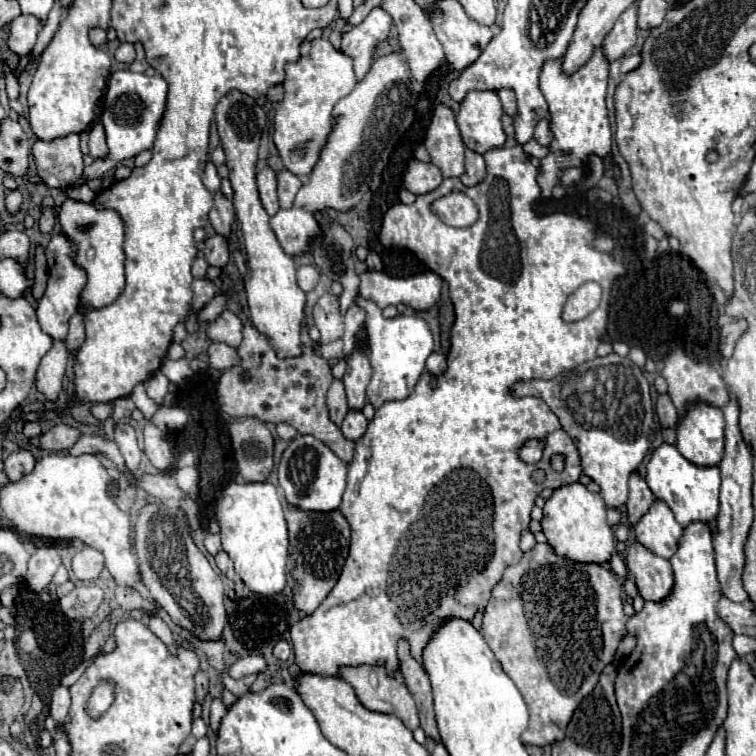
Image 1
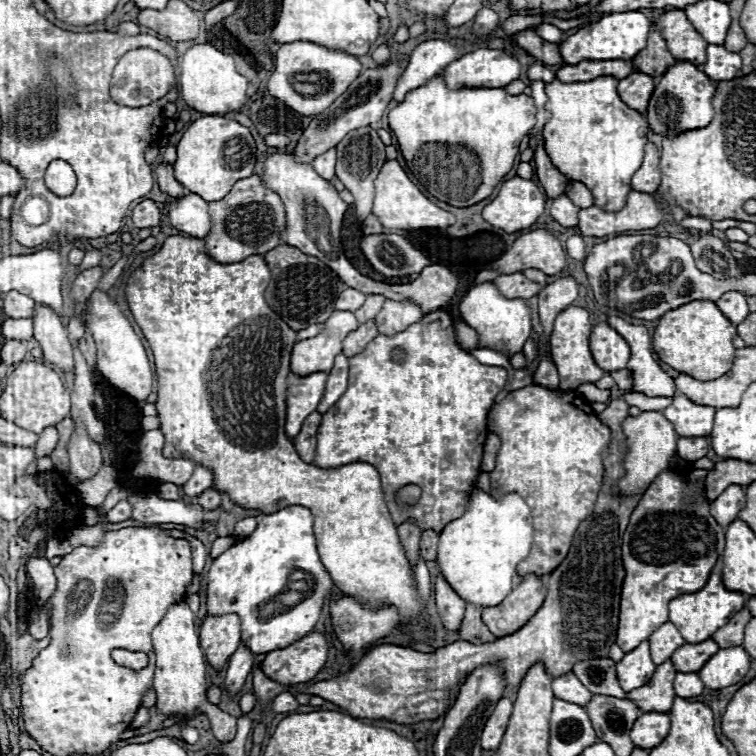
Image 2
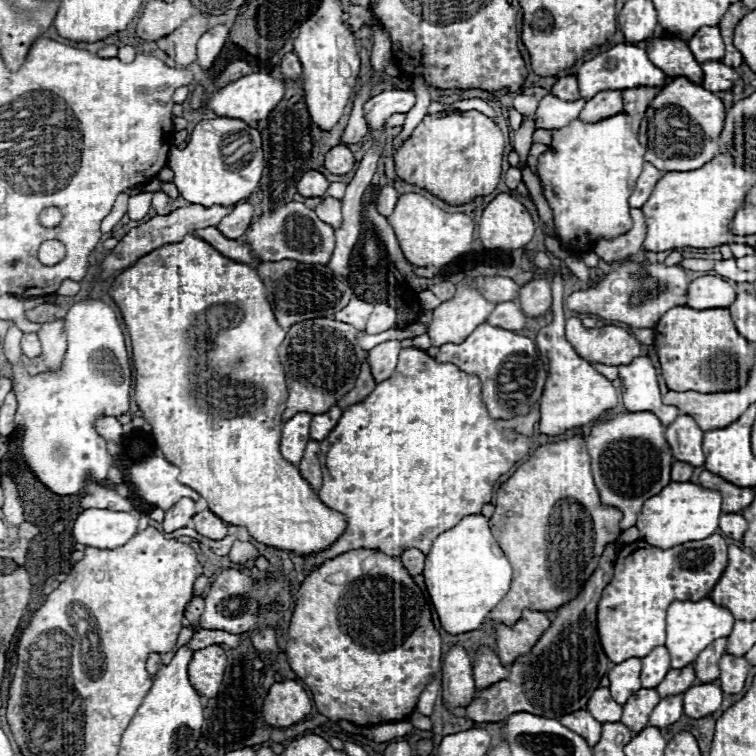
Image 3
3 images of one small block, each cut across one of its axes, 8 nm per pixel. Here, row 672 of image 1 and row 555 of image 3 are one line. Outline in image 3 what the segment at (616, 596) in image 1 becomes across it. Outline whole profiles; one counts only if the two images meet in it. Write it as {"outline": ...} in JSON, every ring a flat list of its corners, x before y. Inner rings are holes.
{"outline":[[574,436,536,448,534,454,506,482,502,482,496,492,496,512,490,518,490,530,502,546,504,554,510,558,514,580,508,594,490,612,490,618,496,624,506,622,508,626,512,626,514,622,518,622,526,606,546,612,556,610,558,606,562,606,562,602,574,598,574,594,578,594,578,590,582,590,582,586,586,584,586,578,590,578,590,574,598,568,598,560,606,544,620,538,620,518,620,510,600,504,600,496,590,474,590,456,584,436]]}

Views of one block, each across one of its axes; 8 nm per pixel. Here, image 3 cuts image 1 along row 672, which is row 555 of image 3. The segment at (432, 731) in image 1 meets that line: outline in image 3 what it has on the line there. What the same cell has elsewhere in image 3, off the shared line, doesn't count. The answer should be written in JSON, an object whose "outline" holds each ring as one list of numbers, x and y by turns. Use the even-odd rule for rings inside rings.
{"outline":[[410,548,406,550,402,556,400,556,402,564,406,566,406,570,416,576,416,574,422,574,424,570,424,560,426,560,426,554,422,554,418,548]]}

